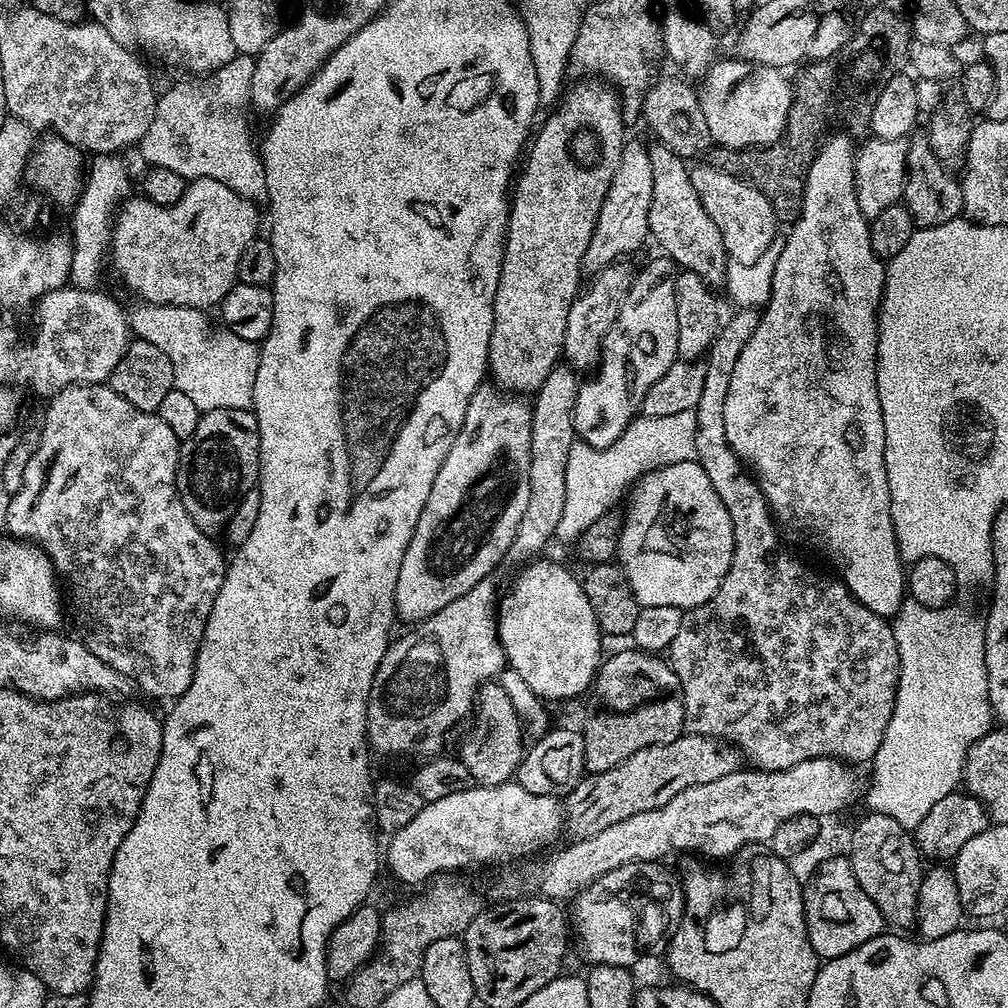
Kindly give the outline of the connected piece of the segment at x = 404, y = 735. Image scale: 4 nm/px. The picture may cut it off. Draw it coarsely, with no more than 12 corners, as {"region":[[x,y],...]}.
{"region":[[489,578],[389,643],[368,743],[435,757],[505,671]]}

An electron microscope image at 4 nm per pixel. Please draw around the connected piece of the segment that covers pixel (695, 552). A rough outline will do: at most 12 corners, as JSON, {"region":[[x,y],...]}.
{"region":[[695,460],[631,489],[614,560],[640,607],[714,598],[734,526]]}

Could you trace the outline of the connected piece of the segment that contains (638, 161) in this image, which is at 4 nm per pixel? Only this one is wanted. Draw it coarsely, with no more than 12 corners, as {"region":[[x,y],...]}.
{"region":[[625,139],[584,251],[595,274],[649,239],[649,145]]}

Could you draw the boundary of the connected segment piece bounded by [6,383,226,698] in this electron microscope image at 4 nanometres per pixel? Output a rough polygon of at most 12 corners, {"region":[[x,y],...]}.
{"region":[[107,383],[47,401],[6,528],[82,639],[180,696],[226,556],[182,441]]}

